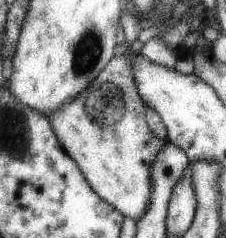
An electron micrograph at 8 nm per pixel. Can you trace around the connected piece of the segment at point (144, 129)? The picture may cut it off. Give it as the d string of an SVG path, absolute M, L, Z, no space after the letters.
M118 52L74 101L48 115L56 135L78 162L92 189L135 222L144 217L150 207L152 169L168 142L150 129L147 108L136 85L132 59Z

